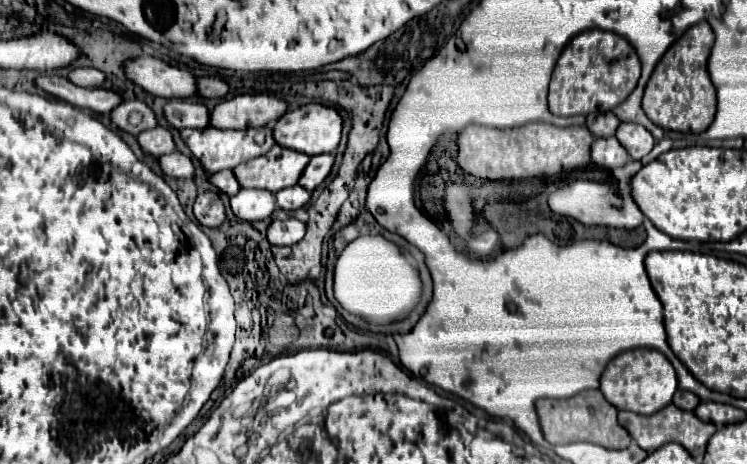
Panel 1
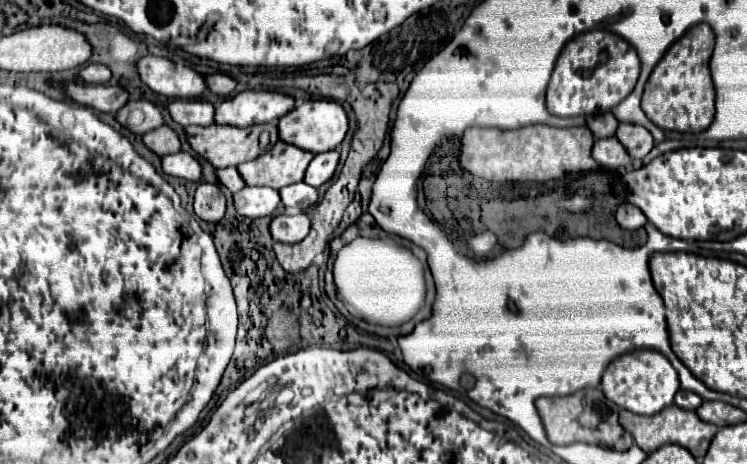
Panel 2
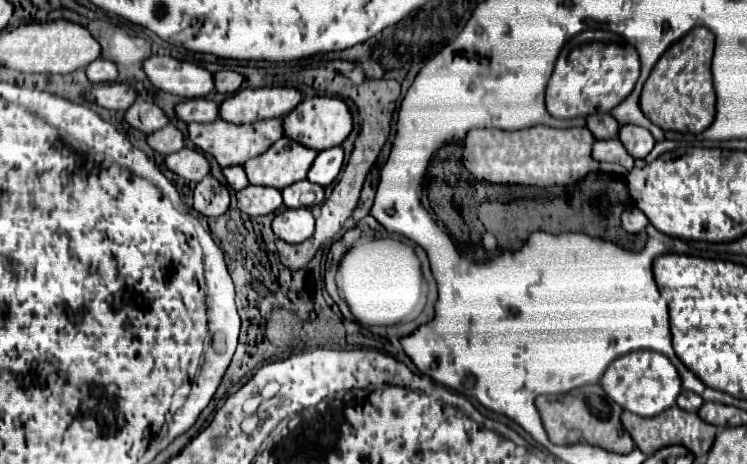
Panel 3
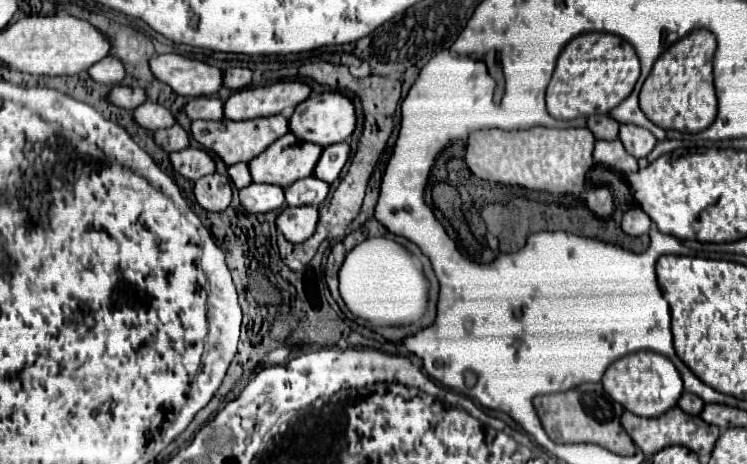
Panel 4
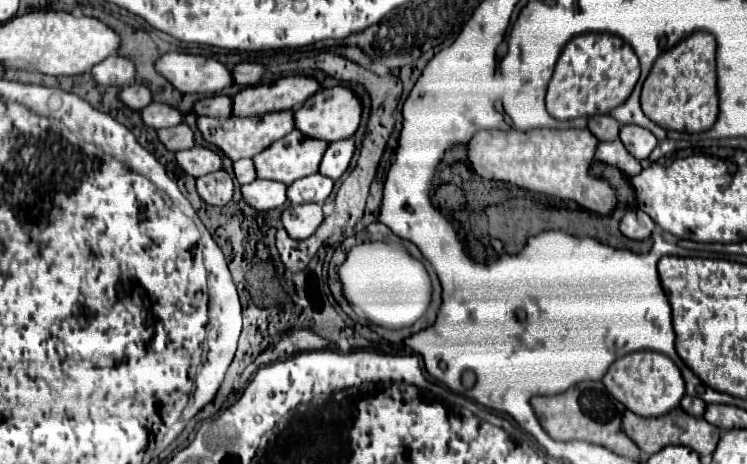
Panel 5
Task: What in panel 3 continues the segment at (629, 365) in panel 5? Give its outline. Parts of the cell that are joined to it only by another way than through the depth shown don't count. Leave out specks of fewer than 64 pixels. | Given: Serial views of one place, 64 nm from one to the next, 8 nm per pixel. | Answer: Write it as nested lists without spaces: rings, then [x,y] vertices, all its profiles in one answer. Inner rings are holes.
[[[638,350],[638,352],[630,352],[626,356],[620,356],[618,360],[614,360],[608,370],[604,372],[602,380],[600,380],[602,390],[606,390],[606,396],[612,398],[618,406],[622,406],[624,410],[630,410],[638,416],[648,414],[660,414],[662,410],[670,408],[676,404],[676,396],[680,394],[680,376],[676,372],[676,368],[672,366],[672,362],[660,354],[660,352],[652,352],[652,350]]]

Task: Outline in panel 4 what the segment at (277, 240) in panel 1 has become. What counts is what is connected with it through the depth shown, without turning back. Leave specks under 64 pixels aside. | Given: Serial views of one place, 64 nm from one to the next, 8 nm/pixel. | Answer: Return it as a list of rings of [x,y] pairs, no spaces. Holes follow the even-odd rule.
[[[298,206],[298,208],[284,208],[276,218],[276,228],[284,234],[290,242],[304,242],[308,240],[318,224],[318,208],[314,206]]]

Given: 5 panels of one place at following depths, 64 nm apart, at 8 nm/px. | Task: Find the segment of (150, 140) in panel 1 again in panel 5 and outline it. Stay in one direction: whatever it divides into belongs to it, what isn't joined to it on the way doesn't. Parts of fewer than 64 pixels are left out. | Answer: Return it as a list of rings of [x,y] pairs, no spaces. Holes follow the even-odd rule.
[[[186,124],[158,130],[158,140],[172,152],[186,150],[186,148],[194,146],[194,134],[192,134],[192,130]]]

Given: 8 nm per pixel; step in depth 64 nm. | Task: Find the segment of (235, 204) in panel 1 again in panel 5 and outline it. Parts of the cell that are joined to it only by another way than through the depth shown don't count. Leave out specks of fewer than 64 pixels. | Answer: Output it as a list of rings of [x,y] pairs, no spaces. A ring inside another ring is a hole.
[[[254,180],[252,184],[242,186],[242,198],[254,210],[272,210],[286,204],[286,186],[272,180]]]

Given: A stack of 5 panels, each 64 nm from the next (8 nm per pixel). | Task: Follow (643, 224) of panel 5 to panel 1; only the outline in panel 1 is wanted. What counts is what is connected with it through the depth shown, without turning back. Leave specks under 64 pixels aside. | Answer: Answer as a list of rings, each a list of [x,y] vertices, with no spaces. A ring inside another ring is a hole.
[[[628,162],[626,166],[612,170],[612,186],[604,186],[598,182],[590,182],[590,180],[576,180],[574,184],[556,190],[554,194],[550,194],[548,204],[554,212],[570,216],[586,226],[608,226],[608,228],[636,228],[642,224],[644,214],[640,212],[638,204],[634,202],[632,194],[630,194],[630,180],[632,176],[642,168],[640,162]]]

